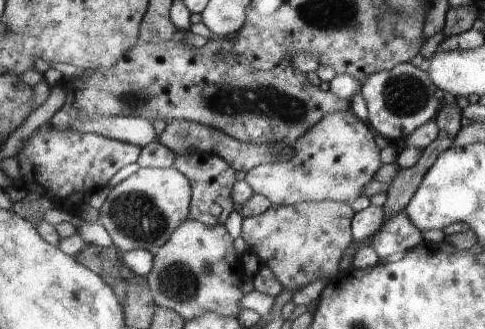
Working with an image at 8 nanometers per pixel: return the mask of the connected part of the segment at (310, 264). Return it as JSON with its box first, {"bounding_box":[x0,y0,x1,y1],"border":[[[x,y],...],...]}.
{"bounding_box":[240,200,354,291],"border":[[[333,200],[289,206],[270,204],[258,215],[242,217],[240,236],[248,245],[248,252],[256,254],[262,265],[276,276],[282,290],[298,291],[318,278],[330,279],[338,271],[342,255],[353,241],[354,214],[349,203]]]}

